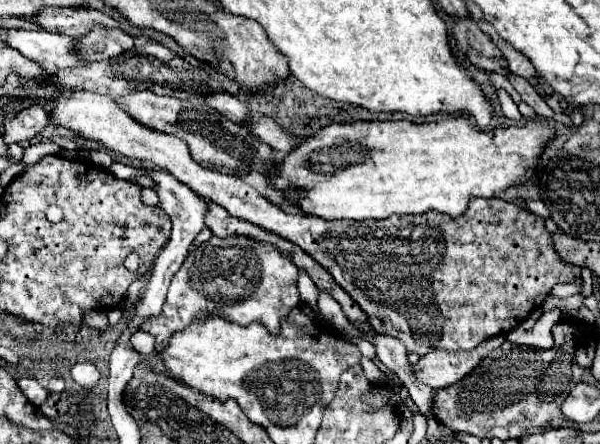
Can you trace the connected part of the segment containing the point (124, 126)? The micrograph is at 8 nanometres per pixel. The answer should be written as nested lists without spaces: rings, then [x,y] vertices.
[[[68,88],[60,90],[60,96],[56,96],[54,100],[48,100],[46,108],[52,124],[82,134],[82,138],[94,140],[102,148],[122,154],[126,158],[152,162],[160,170],[172,174],[182,184],[190,186],[198,196],[226,208],[232,216],[252,222],[262,230],[278,234],[280,238],[300,246],[320,266],[324,266],[332,274],[332,278],[352,296],[352,300],[368,314],[370,326],[376,330],[376,334],[398,338],[408,352],[416,352],[418,356],[428,354],[434,348],[432,342],[440,342],[440,346],[448,350],[473,350],[490,336],[506,334],[512,328],[520,326],[530,312],[542,306],[554,284],[574,282],[580,278],[578,266],[560,262],[550,232],[544,226],[544,218],[500,198],[474,198],[474,202],[470,202],[470,210],[466,210],[466,214],[458,218],[450,218],[448,214],[432,210],[420,216],[390,216],[386,220],[370,222],[324,220],[318,216],[286,214],[280,206],[270,204],[258,190],[254,190],[238,176],[222,174],[218,170],[194,164],[186,150],[186,142],[170,134],[154,134],[154,130],[148,130],[146,126],[136,122],[108,96]]]

